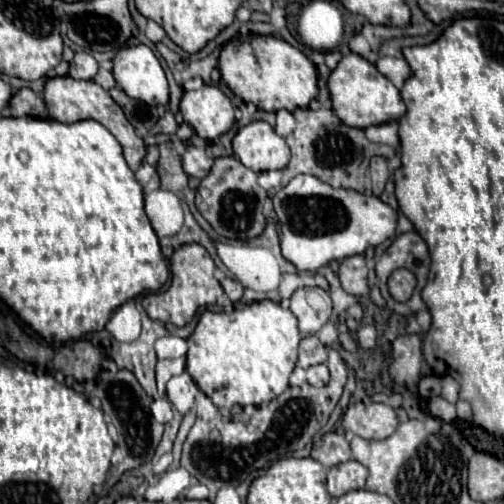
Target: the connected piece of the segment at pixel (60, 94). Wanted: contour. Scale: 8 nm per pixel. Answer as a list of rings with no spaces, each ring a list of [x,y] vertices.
[[[65,75],[65,77],[49,77],[45,81],[45,87],[43,87],[43,101],[45,101],[45,107],[47,107],[47,115],[51,119],[55,119],[55,121],[61,121],[61,123],[73,123],[73,121],[81,121],[81,119],[95,119],[95,121],[99,121],[121,143],[123,157],[125,157],[127,165],[133,171],[141,165],[141,161],[145,157],[145,143],[143,143],[143,139],[139,139],[135,135],[135,129],[125,119],[121,107],[95,81],[75,81],[69,75]]]

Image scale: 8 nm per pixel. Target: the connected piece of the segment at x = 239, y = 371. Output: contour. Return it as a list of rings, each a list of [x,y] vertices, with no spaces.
[[[259,301],[253,305],[237,307],[231,313],[205,311],[187,339],[187,373],[197,381],[197,387],[219,407],[229,409],[231,405],[261,405],[279,397],[289,387],[289,375],[297,365],[297,349],[301,343],[301,331],[297,329],[297,317],[283,309],[275,301]]]

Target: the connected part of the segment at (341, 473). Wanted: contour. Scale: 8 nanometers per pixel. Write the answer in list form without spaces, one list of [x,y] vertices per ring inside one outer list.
[[[349,459],[347,463],[341,463],[341,465],[335,465],[335,467],[329,469],[329,475],[327,475],[327,491],[333,497],[341,497],[347,491],[363,489],[367,475],[369,475],[367,467],[363,467],[355,459]]]

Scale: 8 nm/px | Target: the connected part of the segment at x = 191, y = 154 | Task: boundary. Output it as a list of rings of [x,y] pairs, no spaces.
[[[187,147],[187,149],[183,149],[181,159],[183,159],[185,173],[193,175],[197,179],[205,179],[207,173],[211,171],[211,167],[213,167],[213,157],[209,157],[205,153],[205,149],[199,149],[199,147]]]

